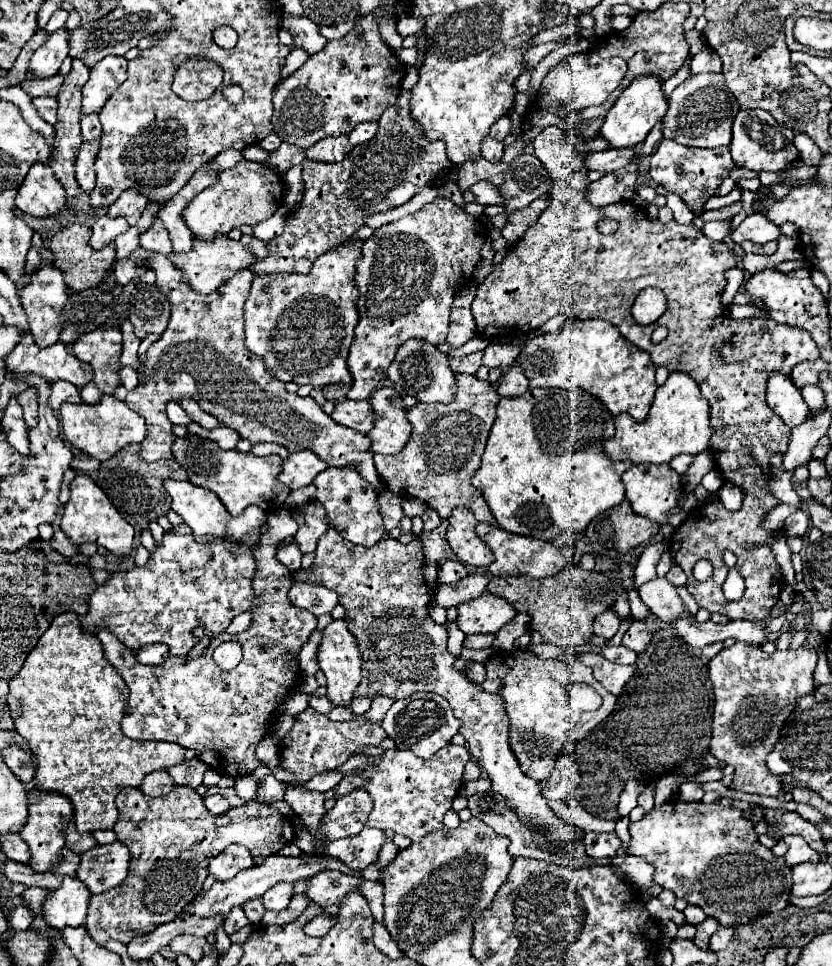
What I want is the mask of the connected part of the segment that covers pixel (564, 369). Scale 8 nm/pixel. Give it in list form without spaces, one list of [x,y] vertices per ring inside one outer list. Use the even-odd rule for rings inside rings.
[[[568,318],[558,332],[528,340],[520,352],[518,364],[524,368],[532,388],[582,388],[600,398],[614,416],[626,412],[636,422],[646,418],[658,388],[654,382],[656,368],[648,352],[636,348],[630,340],[624,340],[618,328],[604,320]]]

